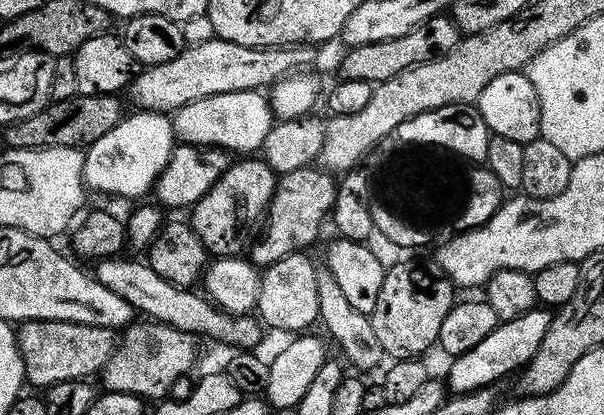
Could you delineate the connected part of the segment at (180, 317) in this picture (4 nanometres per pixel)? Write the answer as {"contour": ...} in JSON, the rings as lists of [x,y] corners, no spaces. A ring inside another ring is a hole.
{"contour":[[[116,256],[96,261],[95,267],[93,267],[95,279],[101,284],[105,284],[109,288],[109,292],[117,292],[117,296],[121,296],[121,300],[129,300],[133,309],[148,319],[163,322],[166,326],[202,336],[204,339],[206,339],[205,337],[216,338],[217,341],[224,342],[227,346],[235,346],[231,348],[238,348],[243,352],[251,352],[256,349],[255,345],[262,340],[263,333],[265,333],[258,317],[251,314],[229,314],[226,310],[220,310],[214,302],[208,300],[202,293],[199,293],[200,295],[194,294],[196,292],[194,289],[174,286],[169,280],[157,276],[157,272],[153,272],[153,268],[148,266],[146,261],[134,262],[134,260],[136,259],[131,256]]]}

